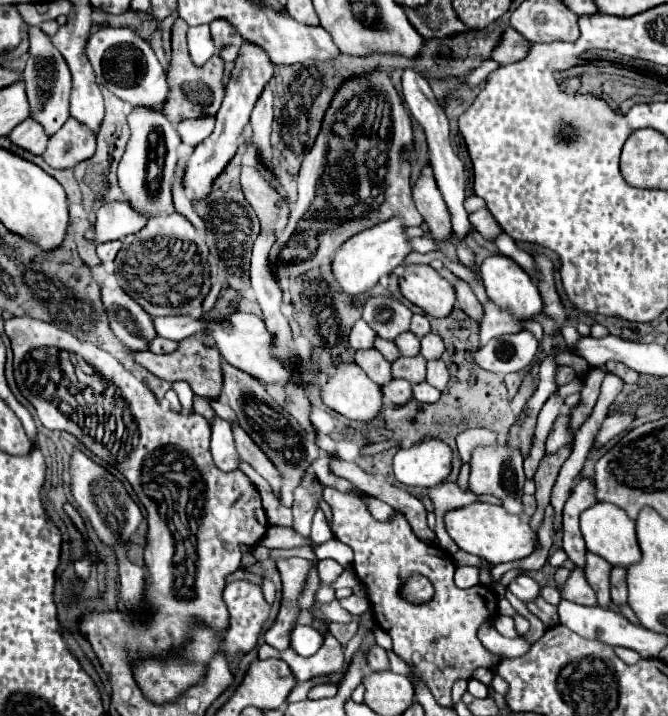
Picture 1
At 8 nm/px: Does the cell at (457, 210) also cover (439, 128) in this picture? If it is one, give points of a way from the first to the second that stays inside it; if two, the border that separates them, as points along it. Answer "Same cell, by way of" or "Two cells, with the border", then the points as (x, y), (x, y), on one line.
Same cell, by way of (446, 182)

